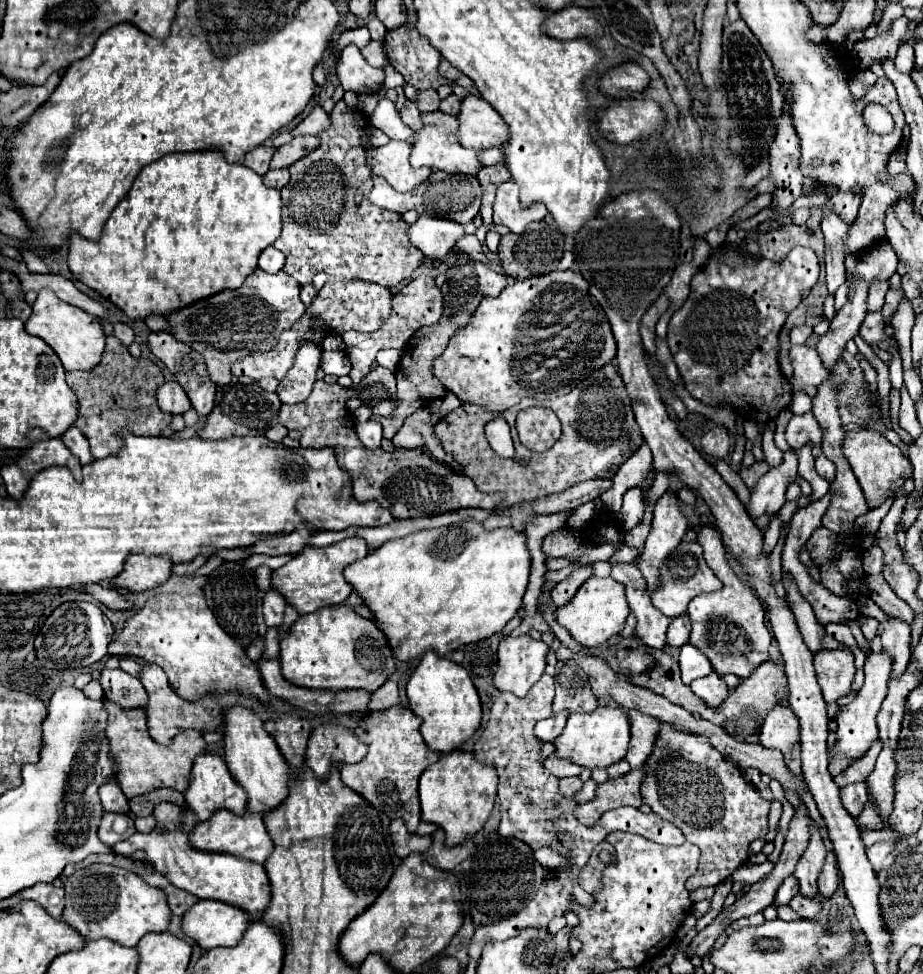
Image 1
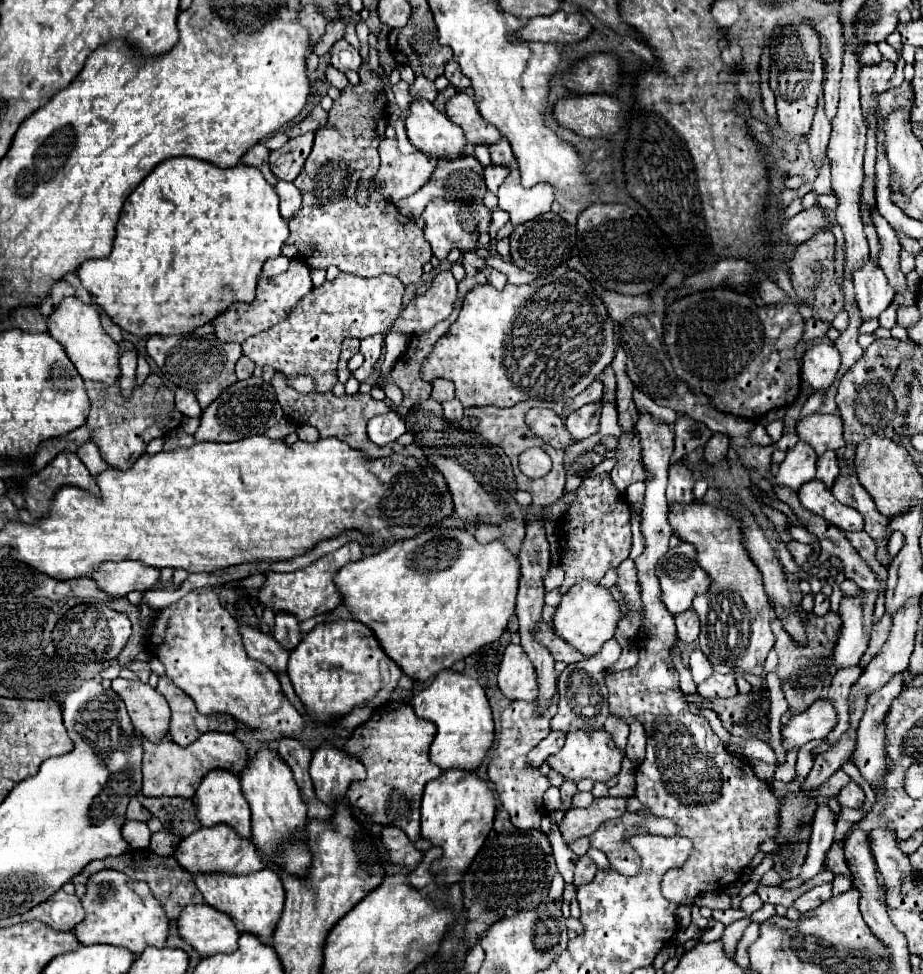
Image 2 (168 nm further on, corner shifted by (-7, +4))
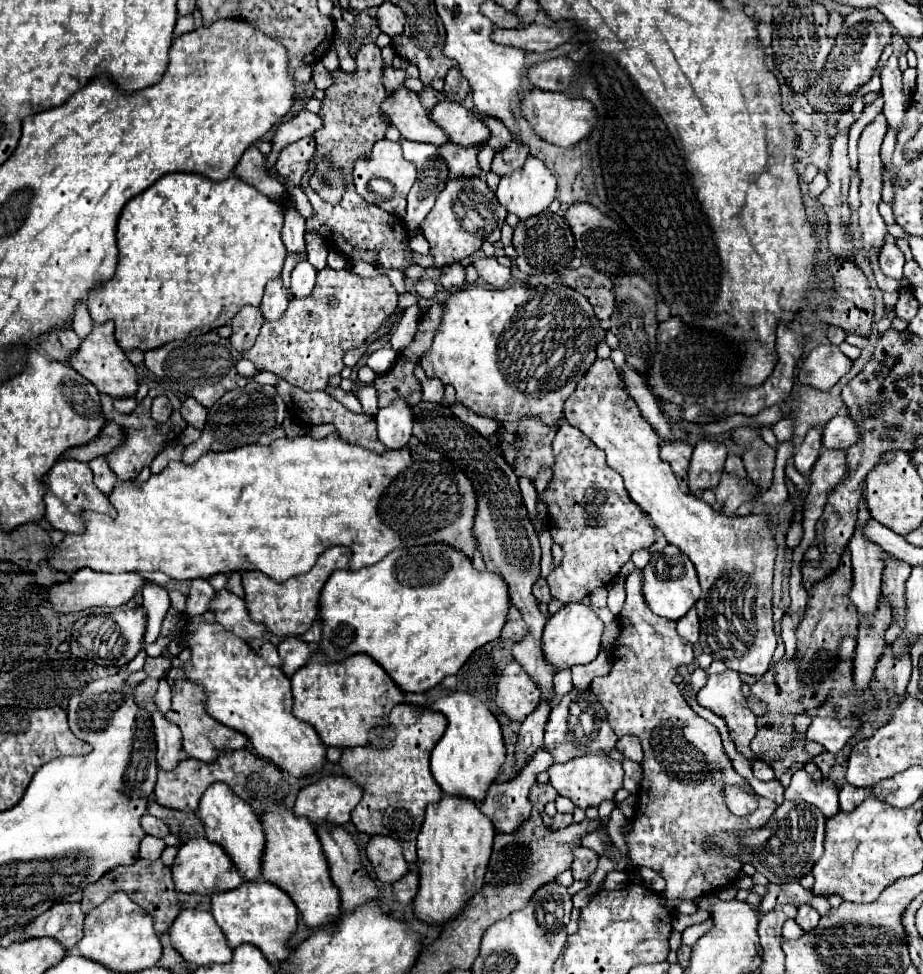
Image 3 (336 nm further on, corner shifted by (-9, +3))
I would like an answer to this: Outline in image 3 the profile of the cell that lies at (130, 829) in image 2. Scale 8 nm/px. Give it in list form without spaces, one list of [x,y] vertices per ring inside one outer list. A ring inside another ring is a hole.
[[[146,835],[146,837],[140,841],[140,857],[144,857],[144,859],[158,859],[164,847],[166,847],[166,845],[164,845],[162,839],[152,837],[152,835]]]

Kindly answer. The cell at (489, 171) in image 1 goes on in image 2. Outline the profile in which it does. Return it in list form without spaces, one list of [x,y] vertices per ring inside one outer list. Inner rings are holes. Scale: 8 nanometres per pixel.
[[[500,138],[500,142],[488,146],[490,148],[490,156],[492,156],[492,164],[504,164],[504,166],[516,166],[516,164],[510,164],[514,162],[514,154],[510,150],[510,142],[506,142],[506,138]]]

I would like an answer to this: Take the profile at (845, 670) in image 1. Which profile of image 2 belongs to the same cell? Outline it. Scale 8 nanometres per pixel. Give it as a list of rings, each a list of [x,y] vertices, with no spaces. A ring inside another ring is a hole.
[[[858,590],[858,596],[842,596],[842,634],[834,648],[834,664],[838,668],[858,664],[866,652],[872,630],[874,602],[876,594],[870,594],[866,590]]]

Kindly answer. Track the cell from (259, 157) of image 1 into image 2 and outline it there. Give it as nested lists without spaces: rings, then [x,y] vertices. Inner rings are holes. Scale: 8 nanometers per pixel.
[[[258,142],[258,144],[254,144],[254,146],[242,156],[242,162],[248,164],[248,166],[256,166],[256,168],[264,174],[266,182],[270,182],[272,186],[276,186],[278,178],[272,174],[270,166],[268,166],[268,154],[270,154],[270,150],[268,150],[262,142]]]

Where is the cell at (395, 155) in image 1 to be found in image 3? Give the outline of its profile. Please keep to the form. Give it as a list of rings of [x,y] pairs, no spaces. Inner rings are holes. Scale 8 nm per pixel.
[[[388,139],[378,141],[372,149],[370,159],[360,159],[360,163],[356,163],[356,167],[354,167],[354,185],[356,185],[358,195],[364,201],[384,207],[384,209],[388,209],[388,213],[400,215],[400,217],[406,215],[406,195],[412,189],[412,185],[416,183],[416,179],[418,179],[416,165],[412,161],[406,161],[402,157],[400,145],[394,141],[388,141]],[[378,181],[382,183],[382,189],[374,187],[374,185],[378,185]]]

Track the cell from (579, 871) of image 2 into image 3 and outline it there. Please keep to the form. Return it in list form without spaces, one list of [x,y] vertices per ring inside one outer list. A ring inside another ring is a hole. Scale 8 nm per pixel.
[[[578,847],[578,849],[576,849],[576,855],[574,855],[574,863],[572,863],[574,879],[576,879],[576,881],[588,879],[588,877],[594,873],[596,865],[598,865],[598,855],[596,855],[592,849]]]

